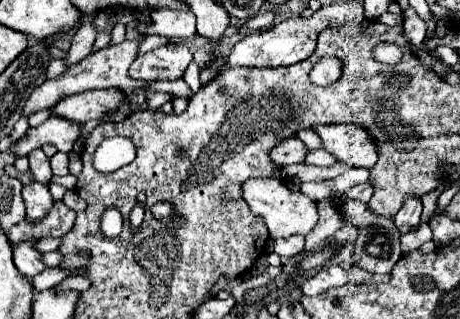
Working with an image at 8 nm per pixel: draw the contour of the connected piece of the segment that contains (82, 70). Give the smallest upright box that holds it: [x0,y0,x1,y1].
[23,33,192,115]

